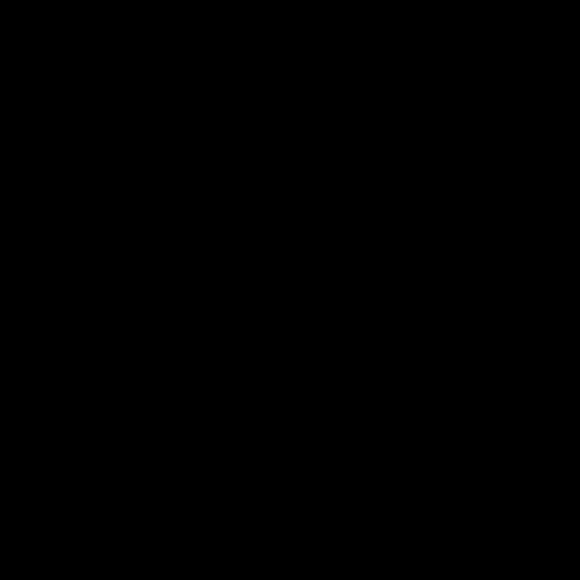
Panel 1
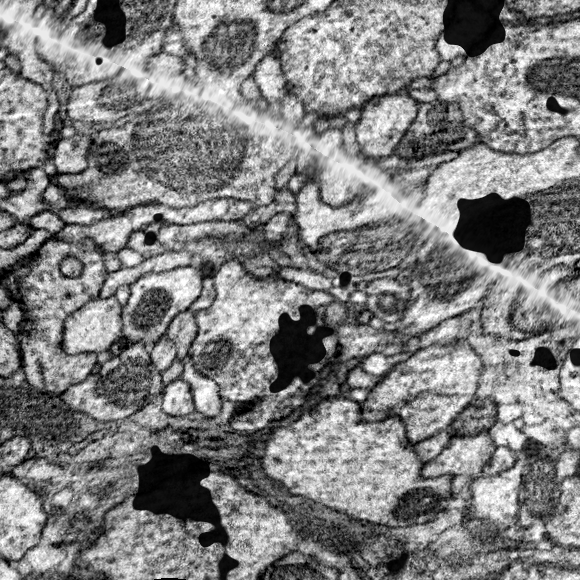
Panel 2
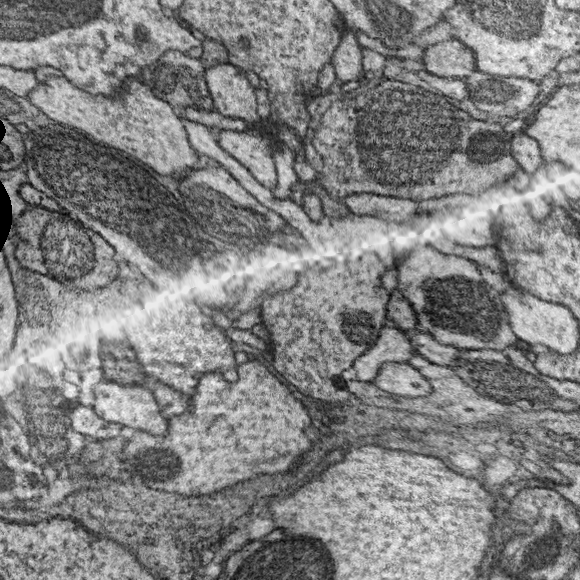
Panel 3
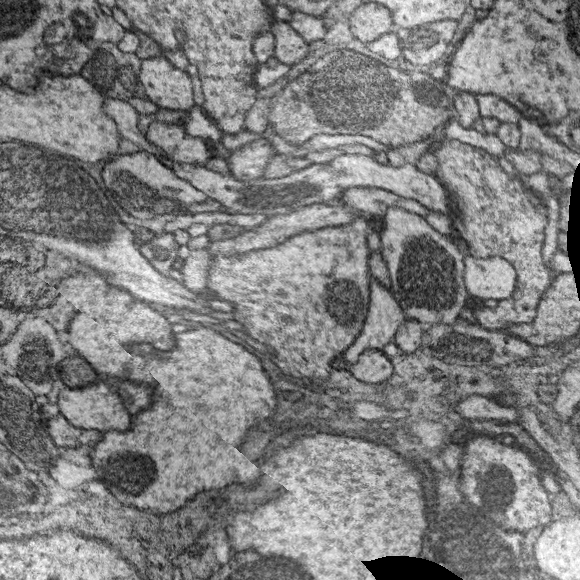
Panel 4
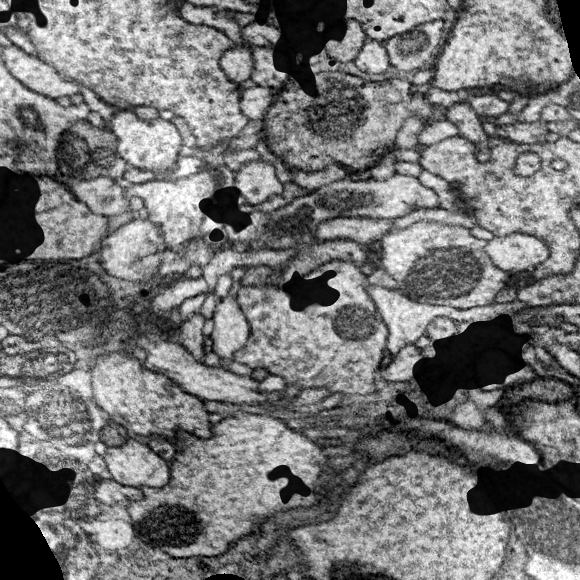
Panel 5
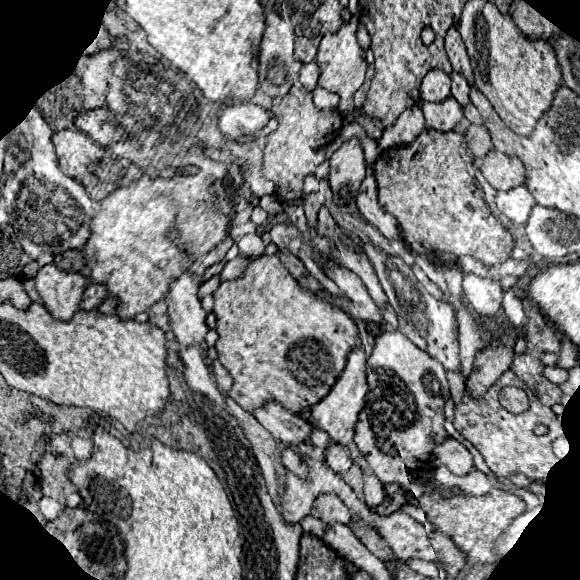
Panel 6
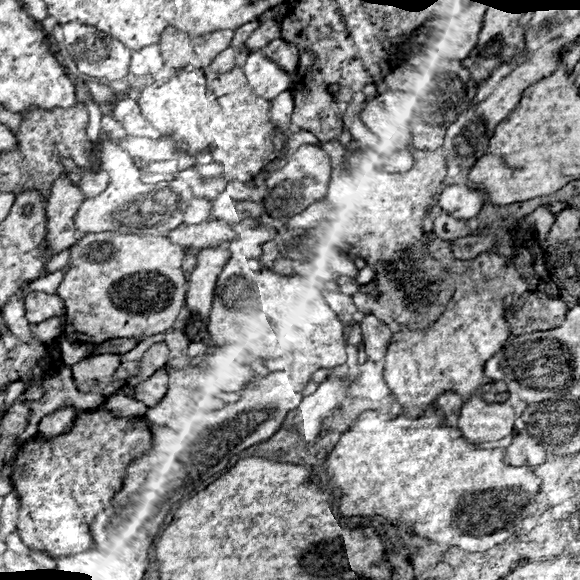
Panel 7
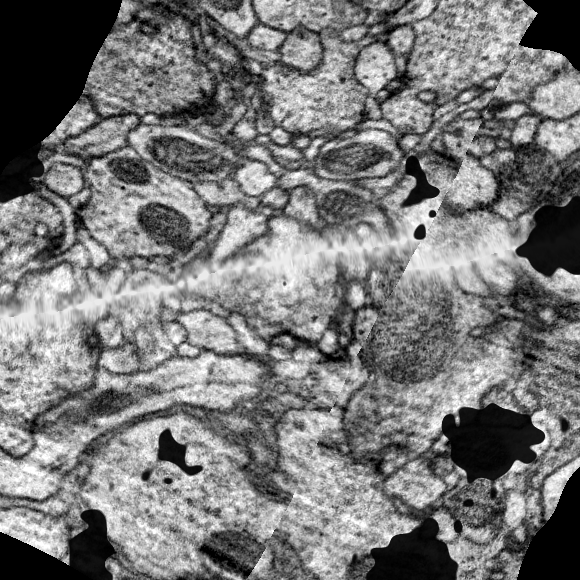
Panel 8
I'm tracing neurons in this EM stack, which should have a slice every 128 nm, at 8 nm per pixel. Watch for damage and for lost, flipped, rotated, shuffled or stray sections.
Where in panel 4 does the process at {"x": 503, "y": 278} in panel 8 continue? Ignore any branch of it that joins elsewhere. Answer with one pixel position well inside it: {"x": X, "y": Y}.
{"x": 143, "y": 188}

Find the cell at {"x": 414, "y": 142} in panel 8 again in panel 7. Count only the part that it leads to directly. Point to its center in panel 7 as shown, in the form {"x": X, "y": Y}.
{"x": 335, "y": 151}

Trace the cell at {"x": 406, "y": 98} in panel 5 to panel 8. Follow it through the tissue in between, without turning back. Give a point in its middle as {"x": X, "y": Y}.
{"x": 324, "y": 98}

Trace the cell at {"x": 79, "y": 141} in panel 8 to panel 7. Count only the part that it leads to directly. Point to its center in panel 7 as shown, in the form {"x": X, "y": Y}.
{"x": 64, "y": 199}

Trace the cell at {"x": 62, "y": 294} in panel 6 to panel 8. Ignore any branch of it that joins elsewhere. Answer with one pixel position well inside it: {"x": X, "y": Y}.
{"x": 413, "y": 482}

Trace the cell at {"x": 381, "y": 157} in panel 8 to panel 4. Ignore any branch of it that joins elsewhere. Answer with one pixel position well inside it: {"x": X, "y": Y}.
{"x": 247, "y": 162}

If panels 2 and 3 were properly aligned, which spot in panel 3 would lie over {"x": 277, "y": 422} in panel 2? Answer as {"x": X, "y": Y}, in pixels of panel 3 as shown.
{"x": 304, "y": 392}

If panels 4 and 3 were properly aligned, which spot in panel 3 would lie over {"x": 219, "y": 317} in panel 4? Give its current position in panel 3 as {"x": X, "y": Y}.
{"x": 267, "y": 346}

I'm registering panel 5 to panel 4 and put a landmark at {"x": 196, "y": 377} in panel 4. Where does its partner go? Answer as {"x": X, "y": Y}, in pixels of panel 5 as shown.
{"x": 249, "y": 461}

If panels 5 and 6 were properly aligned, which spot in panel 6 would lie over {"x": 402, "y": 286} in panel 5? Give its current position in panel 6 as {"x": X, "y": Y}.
{"x": 369, "y": 400}

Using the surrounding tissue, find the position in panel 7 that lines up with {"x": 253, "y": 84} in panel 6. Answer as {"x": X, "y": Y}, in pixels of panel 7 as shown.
{"x": 465, "y": 177}

